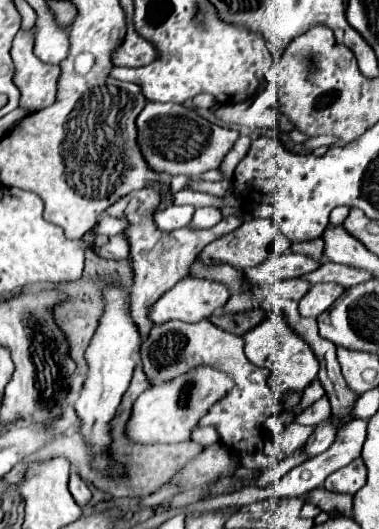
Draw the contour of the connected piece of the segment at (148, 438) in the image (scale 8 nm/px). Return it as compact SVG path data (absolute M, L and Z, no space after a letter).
M199 365L175 379L157 383L143 391L133 405L133 415L127 423L127 433L137 443L177 443L191 439L193 427L209 409L221 401L233 387L233 377L211 365Z

